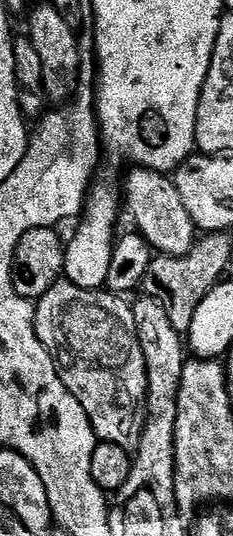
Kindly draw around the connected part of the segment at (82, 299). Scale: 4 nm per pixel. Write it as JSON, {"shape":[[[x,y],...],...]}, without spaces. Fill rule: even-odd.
{"shape":[[[68,279],[58,280],[48,294],[41,296],[34,309],[34,329],[50,352],[64,386],[84,406],[99,441],[127,450],[137,449],[146,424],[146,366],[137,337],[131,301],[109,290],[81,288]]]}

